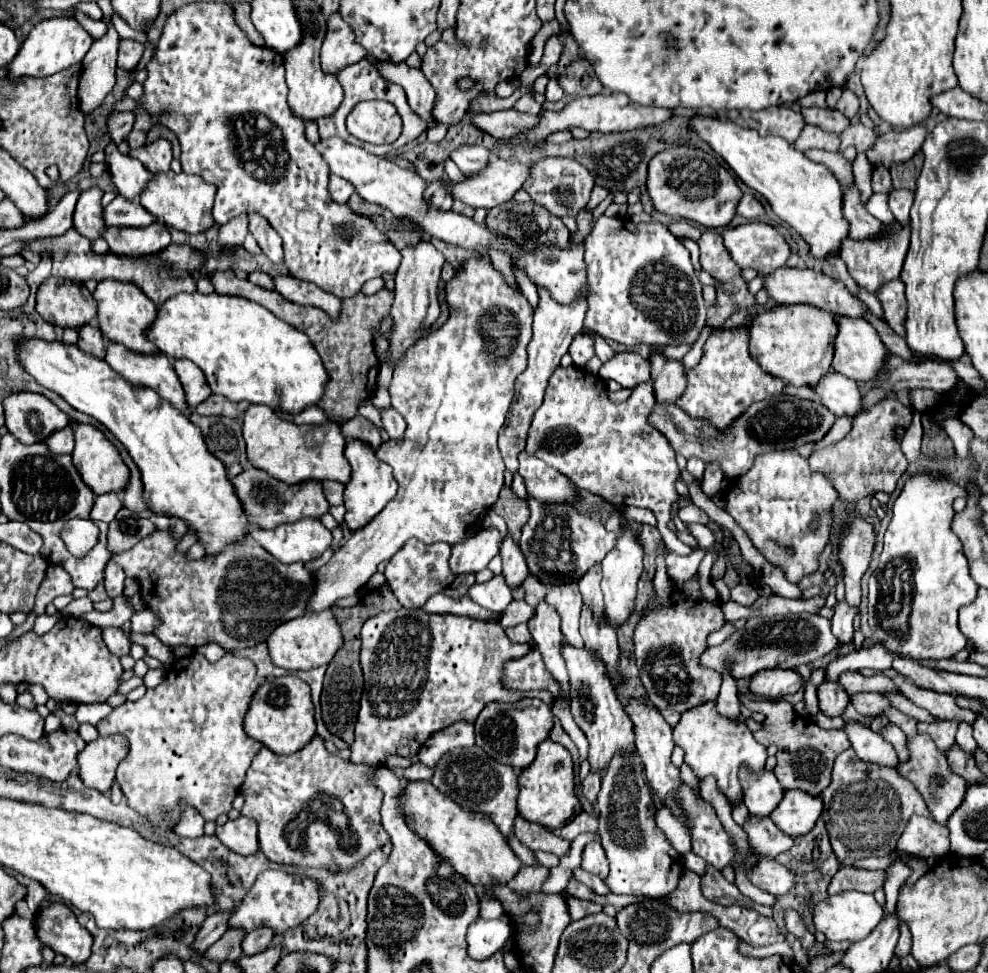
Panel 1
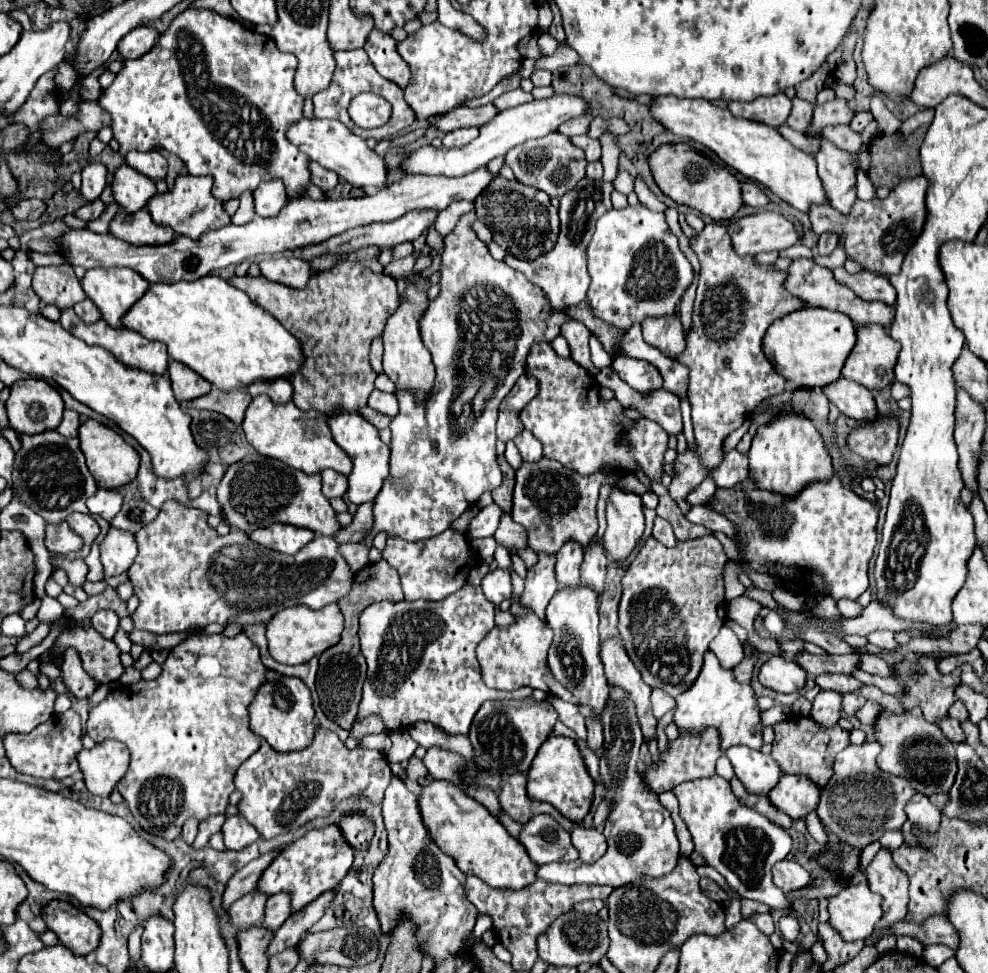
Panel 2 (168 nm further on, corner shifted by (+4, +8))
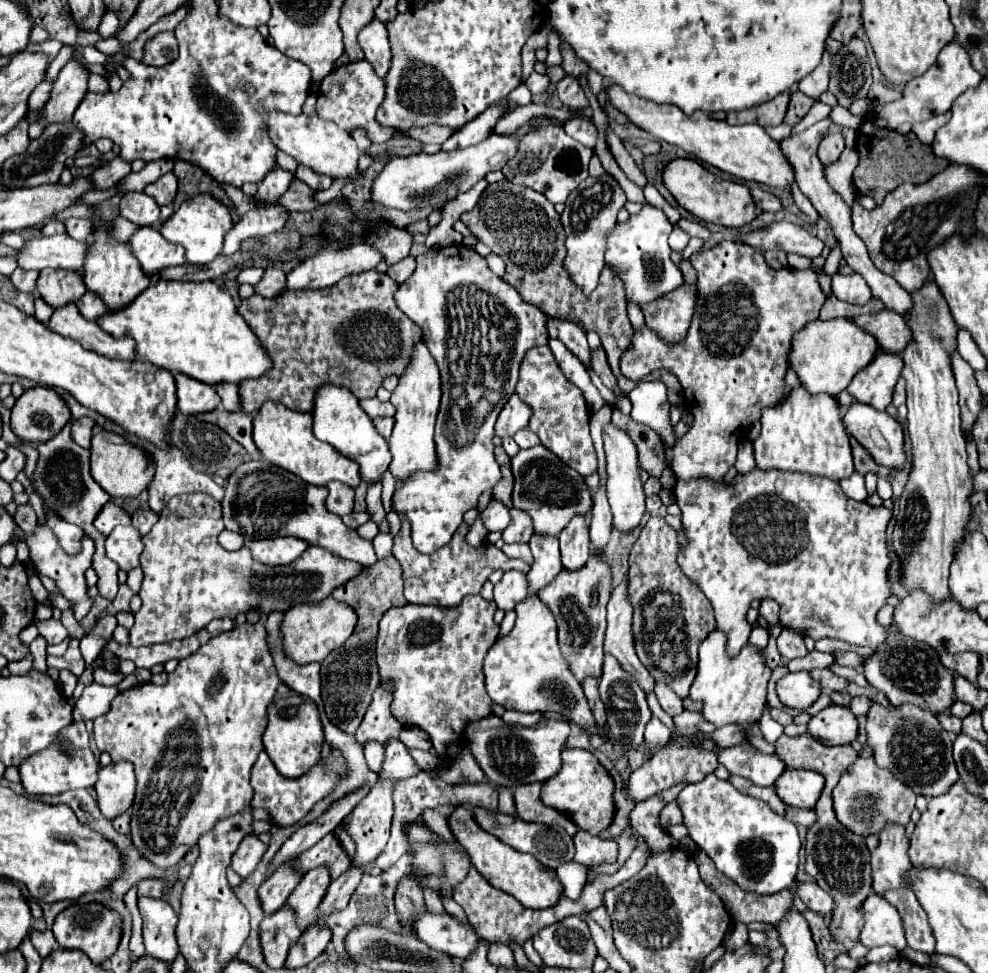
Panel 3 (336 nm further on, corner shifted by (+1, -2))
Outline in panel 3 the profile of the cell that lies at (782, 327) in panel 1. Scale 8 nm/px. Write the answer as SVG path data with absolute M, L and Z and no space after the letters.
M836 318L828 322L816 320L794 336L788 364L792 370L796 370L802 386L810 394L824 392L830 396L838 396L842 390L846 390L854 374L874 358L876 352L878 342L874 340L874 336L860 330L854 322L846 318Z

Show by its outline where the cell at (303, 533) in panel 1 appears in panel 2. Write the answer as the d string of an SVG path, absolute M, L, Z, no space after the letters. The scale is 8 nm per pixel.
M273 524L269 528L259 528L249 534L249 538L265 548L283 552L283 554L295 554L305 544L313 540L313 532L307 532L307 528L291 528L289 524Z

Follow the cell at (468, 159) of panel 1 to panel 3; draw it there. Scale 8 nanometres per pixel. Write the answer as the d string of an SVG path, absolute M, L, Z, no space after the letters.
M490 106L490 110L484 110L478 118L474 118L474 122L470 122L470 126L462 126L462 130L456 130L442 144L442 150L456 150L456 148L466 148L466 146L482 142L492 132L500 114L502 114L502 108Z

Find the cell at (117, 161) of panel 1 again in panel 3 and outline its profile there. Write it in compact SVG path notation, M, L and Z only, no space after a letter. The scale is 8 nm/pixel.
M128 192L122 196L120 216L138 226L152 226L160 220L160 206L144 192Z

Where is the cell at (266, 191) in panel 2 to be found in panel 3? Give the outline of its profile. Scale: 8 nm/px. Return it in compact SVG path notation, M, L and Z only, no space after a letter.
M272 170L260 184L258 184L258 200L262 204L278 204L282 194L290 188L292 174L288 170Z

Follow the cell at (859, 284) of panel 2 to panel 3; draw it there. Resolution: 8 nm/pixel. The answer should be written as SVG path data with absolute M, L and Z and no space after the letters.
M834 274L832 292L834 292L834 296L838 300L850 302L850 304L858 304L858 306L864 306L872 298L870 288L868 288L866 280L860 274L852 274L852 276Z

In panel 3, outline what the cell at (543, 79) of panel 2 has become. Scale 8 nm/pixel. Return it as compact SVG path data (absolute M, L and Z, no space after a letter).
M532 72L524 84L532 94L544 94L548 90L548 86L550 86L550 78L546 74Z

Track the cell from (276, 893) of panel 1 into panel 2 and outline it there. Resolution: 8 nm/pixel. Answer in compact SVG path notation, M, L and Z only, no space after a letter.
M335 824L309 830L303 838L295 840L293 844L285 846L279 858L263 872L263 880L259 880L257 888L273 896L275 892L291 892L291 906L299 910L307 906L319 892L327 892L327 888L337 888L339 882L345 878L353 864L353 848L343 840L343 834Z

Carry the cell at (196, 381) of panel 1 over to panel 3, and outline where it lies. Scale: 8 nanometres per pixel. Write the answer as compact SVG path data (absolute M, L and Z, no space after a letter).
M176 374L178 388L178 410L184 414L210 412L220 406L218 392L212 386L202 386L202 382L194 382L194 378L186 378L186 374Z

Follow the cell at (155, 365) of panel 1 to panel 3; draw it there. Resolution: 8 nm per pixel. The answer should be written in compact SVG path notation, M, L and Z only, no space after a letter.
M68 304L68 306L62 306L62 308L54 310L54 314L48 322L48 328L66 336L66 338L70 338L70 340L80 342L86 350L98 352L106 358L126 360L126 362L136 360L132 338L116 340L114 336L106 334L96 322L84 320L82 314L78 312L76 304Z

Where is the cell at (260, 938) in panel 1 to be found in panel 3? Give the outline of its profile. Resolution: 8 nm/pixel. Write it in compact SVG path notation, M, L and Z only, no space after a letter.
M326 868L310 870L302 878L302 882L294 888L290 898L286 900L286 906L290 906L290 910L294 910L294 914L298 914L298 922L302 926L310 924L310 920L314 918L318 904L322 902L322 896L326 894L328 882L330 882L330 876L328 876Z

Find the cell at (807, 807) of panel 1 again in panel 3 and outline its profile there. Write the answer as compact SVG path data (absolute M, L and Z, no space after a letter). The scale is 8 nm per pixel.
M786 770L774 788L786 806L812 810L824 788L824 778L812 770Z

